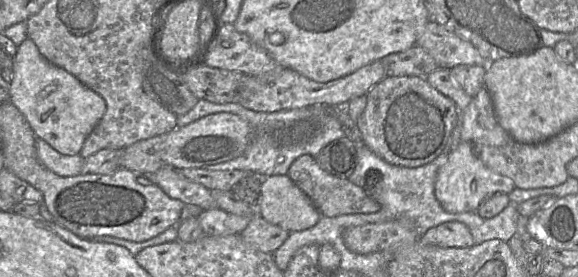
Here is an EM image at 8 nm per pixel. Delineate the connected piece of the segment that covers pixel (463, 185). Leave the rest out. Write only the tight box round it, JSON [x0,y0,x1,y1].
[434,141,516,213]

